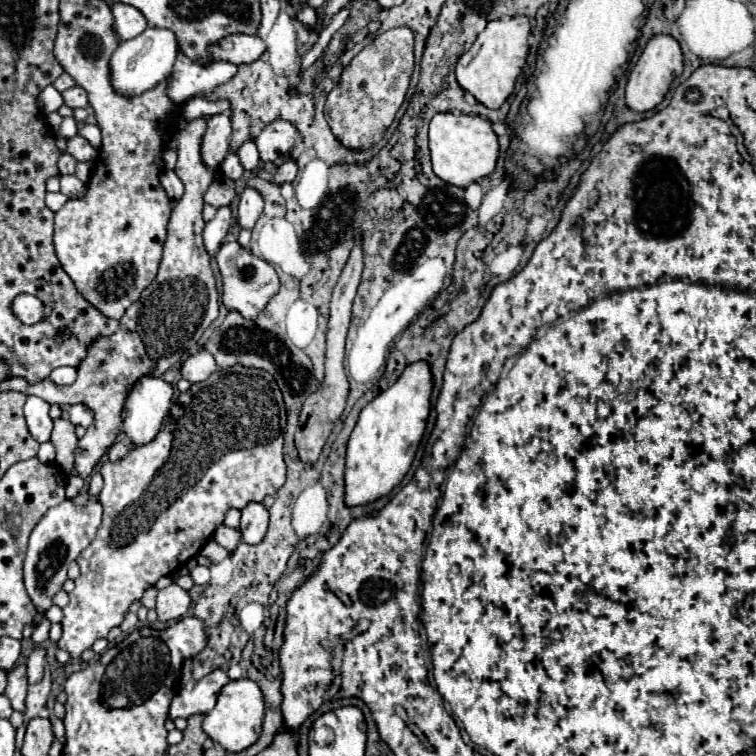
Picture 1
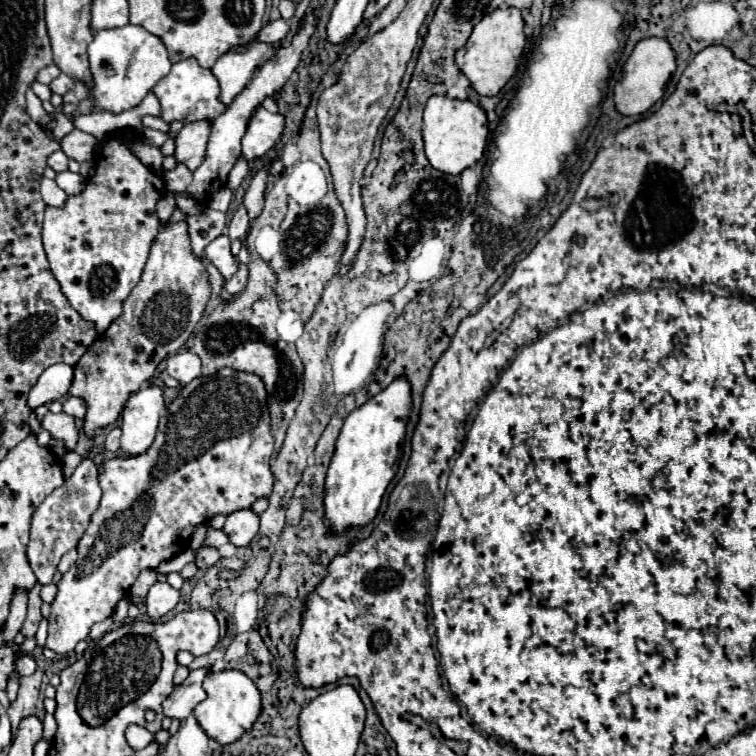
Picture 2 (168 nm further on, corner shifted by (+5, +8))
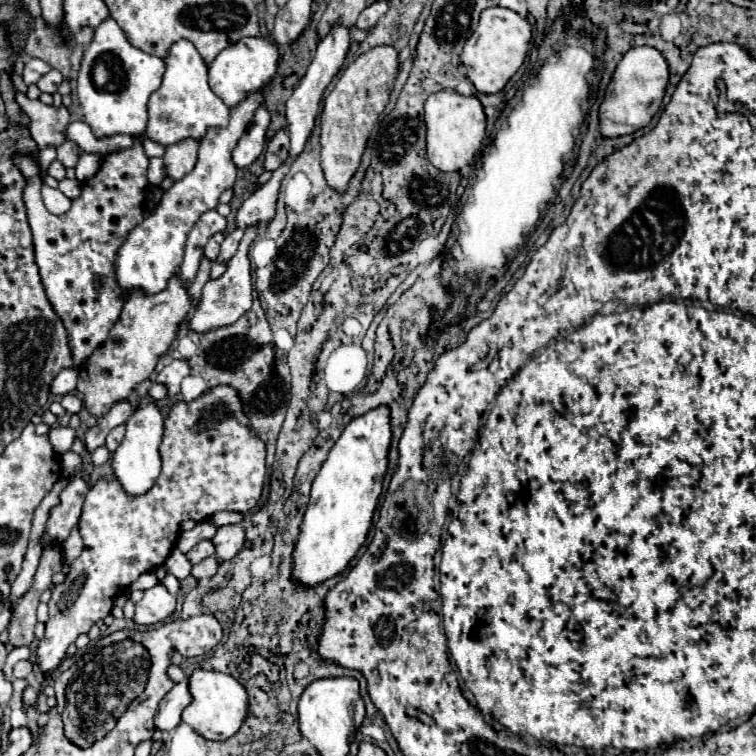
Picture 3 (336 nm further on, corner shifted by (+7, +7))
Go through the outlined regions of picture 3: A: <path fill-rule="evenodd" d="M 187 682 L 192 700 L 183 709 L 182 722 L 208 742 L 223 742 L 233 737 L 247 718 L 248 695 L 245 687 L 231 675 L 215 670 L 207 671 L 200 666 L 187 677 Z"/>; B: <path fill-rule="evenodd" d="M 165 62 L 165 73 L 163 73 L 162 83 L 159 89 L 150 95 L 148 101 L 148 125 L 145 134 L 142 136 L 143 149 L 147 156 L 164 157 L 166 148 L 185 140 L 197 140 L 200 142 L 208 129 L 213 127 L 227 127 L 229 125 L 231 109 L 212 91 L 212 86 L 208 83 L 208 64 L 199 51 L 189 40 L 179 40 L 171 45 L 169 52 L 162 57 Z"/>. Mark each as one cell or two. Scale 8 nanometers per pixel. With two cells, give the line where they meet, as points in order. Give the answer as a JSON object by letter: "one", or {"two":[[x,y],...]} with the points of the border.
{"A":"one","B":{"two":[[144,136],[158,142],[165,148]]}}

